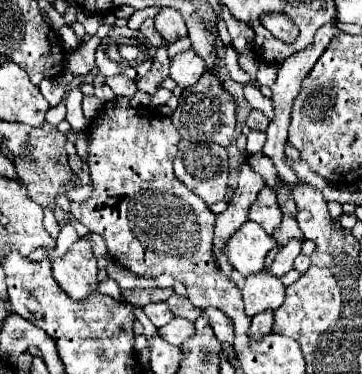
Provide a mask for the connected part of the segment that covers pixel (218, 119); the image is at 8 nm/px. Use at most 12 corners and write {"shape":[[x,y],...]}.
{"shape":[[209,69],[171,115],[181,139],[233,141],[237,101]]}

